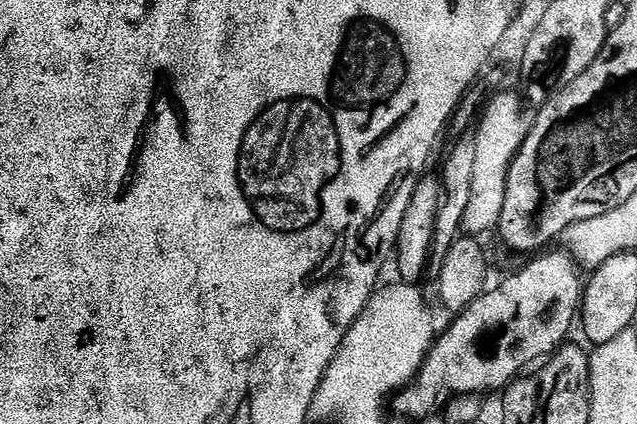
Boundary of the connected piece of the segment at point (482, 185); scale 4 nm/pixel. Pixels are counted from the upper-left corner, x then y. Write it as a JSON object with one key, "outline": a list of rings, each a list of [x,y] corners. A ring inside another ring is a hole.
{"outline":[[[499,94],[491,103],[484,105],[478,119],[479,131],[473,134],[477,146],[477,157],[474,161],[473,190],[470,193],[469,208],[465,211],[462,233],[467,236],[482,236],[496,229],[505,208],[507,177],[513,160],[525,144],[529,129],[527,106],[515,94]]]}

